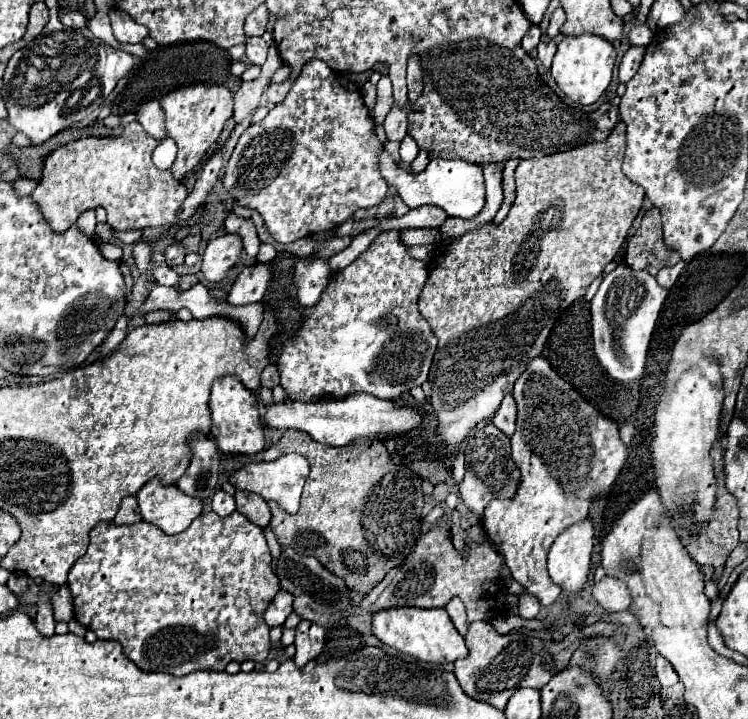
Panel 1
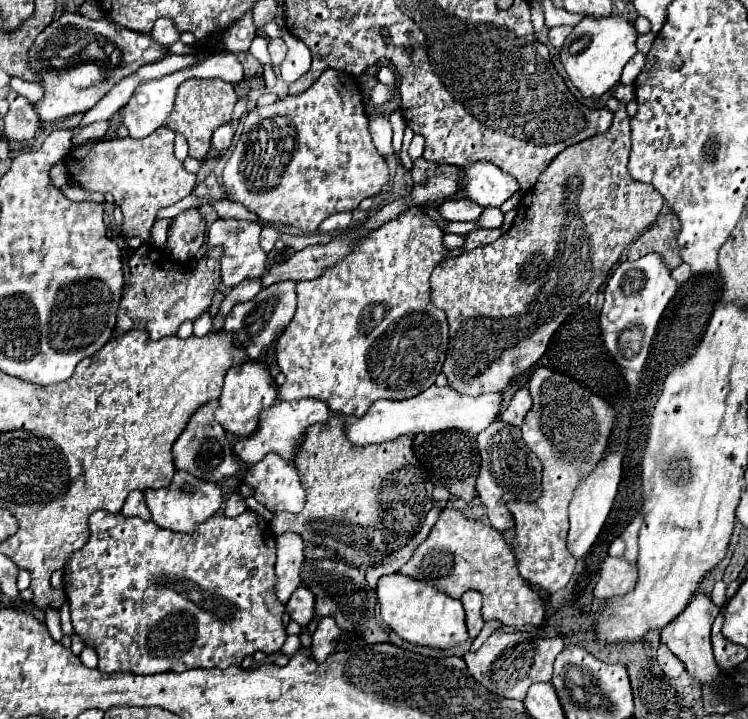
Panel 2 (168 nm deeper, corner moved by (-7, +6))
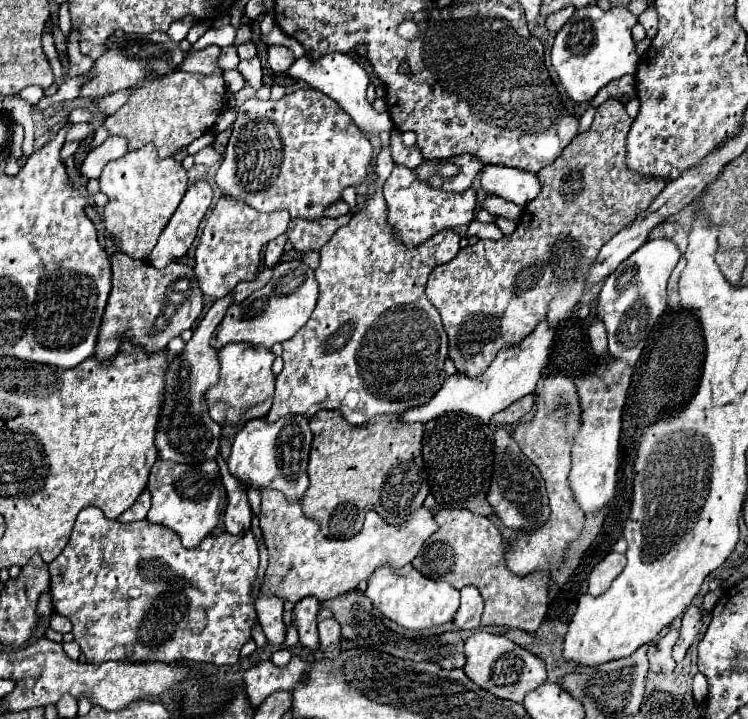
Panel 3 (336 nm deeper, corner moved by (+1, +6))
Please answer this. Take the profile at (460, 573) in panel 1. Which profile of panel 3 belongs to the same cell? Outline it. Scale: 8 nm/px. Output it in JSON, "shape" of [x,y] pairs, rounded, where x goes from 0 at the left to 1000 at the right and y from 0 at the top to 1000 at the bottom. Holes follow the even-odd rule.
{"shape":[[[594,707],[583,712],[588,737],[572,748],[561,771],[553,776],[553,790],[578,807],[596,807],[607,818],[626,812],[636,815],[650,837],[644,854],[644,871],[676,871],[695,873],[714,882],[733,848],[733,812],[735,798],[730,793],[693,801],[676,787],[676,751],[655,720],[631,715],[626,709]]]}

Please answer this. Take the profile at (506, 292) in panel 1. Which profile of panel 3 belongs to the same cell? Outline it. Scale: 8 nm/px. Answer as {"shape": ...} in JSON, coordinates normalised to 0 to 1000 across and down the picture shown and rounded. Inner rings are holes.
{"shape":[[[813,139],[799,147],[789,181],[770,189],[735,231],[719,239],[725,267],[701,289],[698,306],[684,328],[674,328],[663,337],[639,334],[634,342],[618,345],[599,367],[578,376],[570,412],[591,439],[602,470],[602,498],[615,520],[628,526],[642,523],[671,481],[703,470],[725,442],[749,448],[759,439],[778,414],[781,398],[775,398],[775,381],[786,376],[786,364],[797,359],[802,342],[807,342],[824,320],[840,314],[840,309],[888,264],[888,248],[861,245],[837,231],[837,189],[845,170],[848,164],[837,159],[834,145],[826,139]]]}

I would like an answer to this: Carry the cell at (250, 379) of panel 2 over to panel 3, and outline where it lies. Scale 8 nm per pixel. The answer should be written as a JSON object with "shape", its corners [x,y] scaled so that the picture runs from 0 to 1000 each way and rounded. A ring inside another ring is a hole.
{"shape":[[[305,478],[291,490],[294,503],[294,520],[291,531],[278,540],[275,559],[281,570],[281,581],[286,581],[291,590],[302,592],[324,592],[332,584],[350,581],[358,576],[366,554],[366,520],[364,520],[364,503],[366,503],[364,487],[342,484],[332,478]]]}

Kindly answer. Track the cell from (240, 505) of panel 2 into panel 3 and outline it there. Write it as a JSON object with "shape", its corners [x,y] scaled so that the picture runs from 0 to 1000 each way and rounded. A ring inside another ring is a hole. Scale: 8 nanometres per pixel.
{"shape":[[[294,629],[287,640],[294,650],[294,662],[297,662],[302,684],[305,684],[305,704],[299,712],[302,737],[307,743],[326,743],[329,737],[334,737],[334,726],[337,726],[337,709],[332,701],[332,687],[321,676],[321,670],[316,670],[316,665],[310,665],[303,644]]]}

